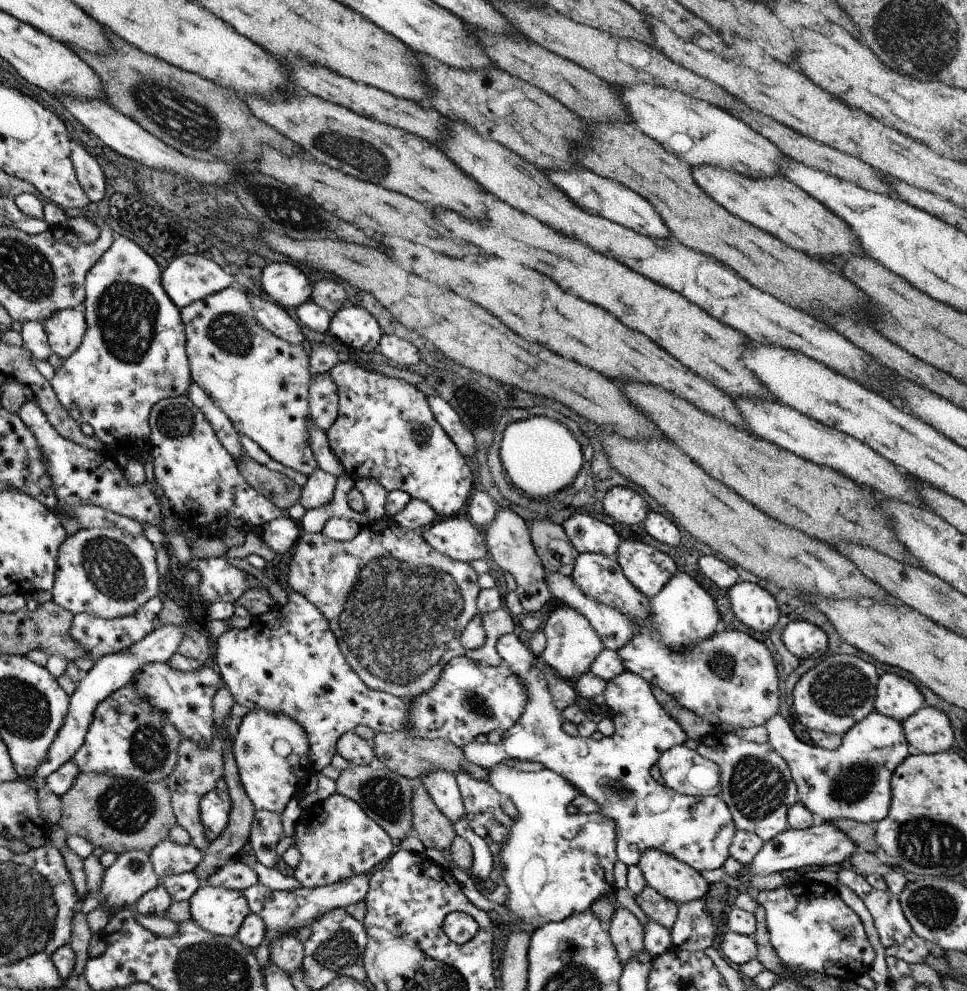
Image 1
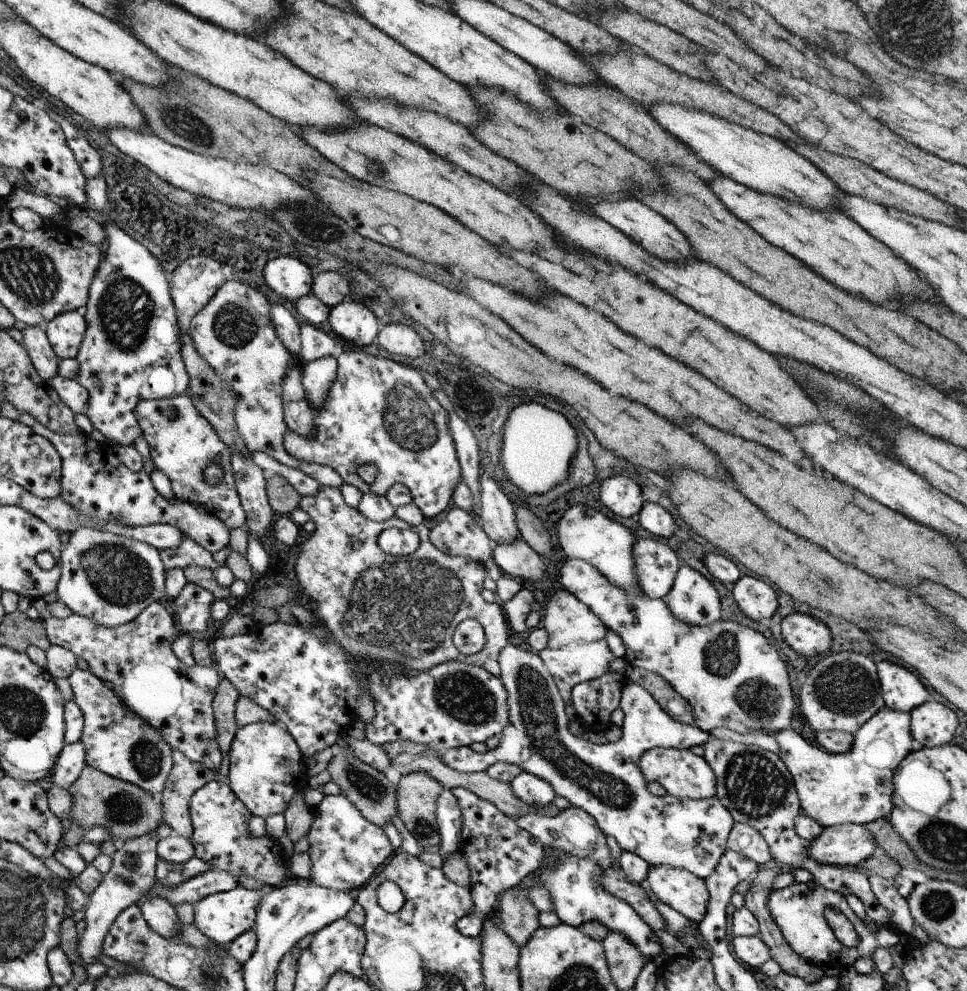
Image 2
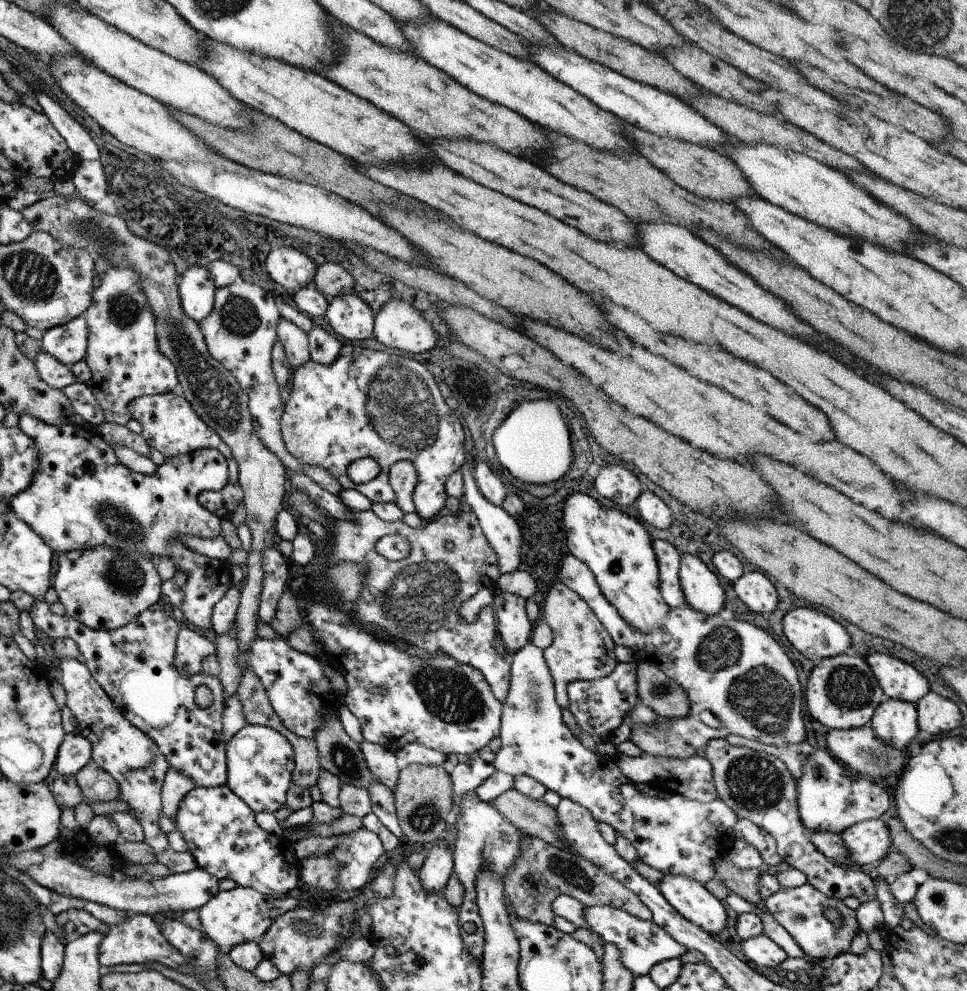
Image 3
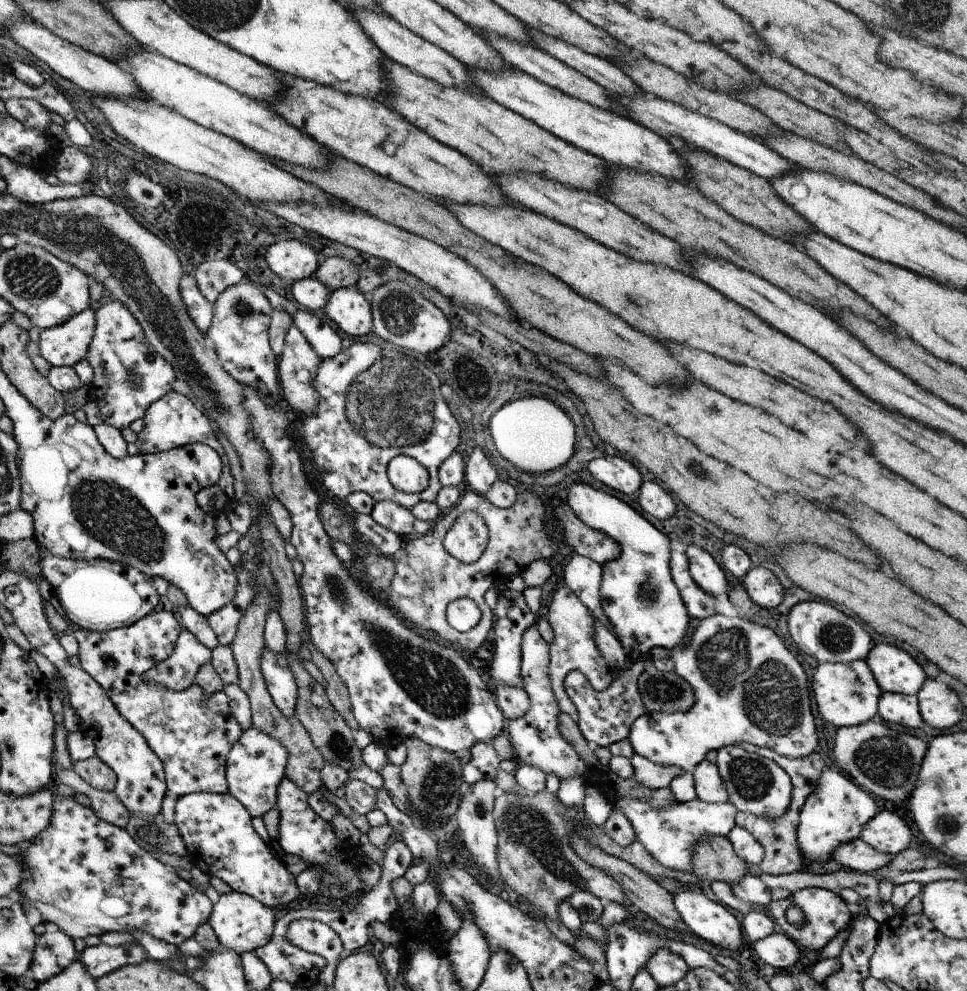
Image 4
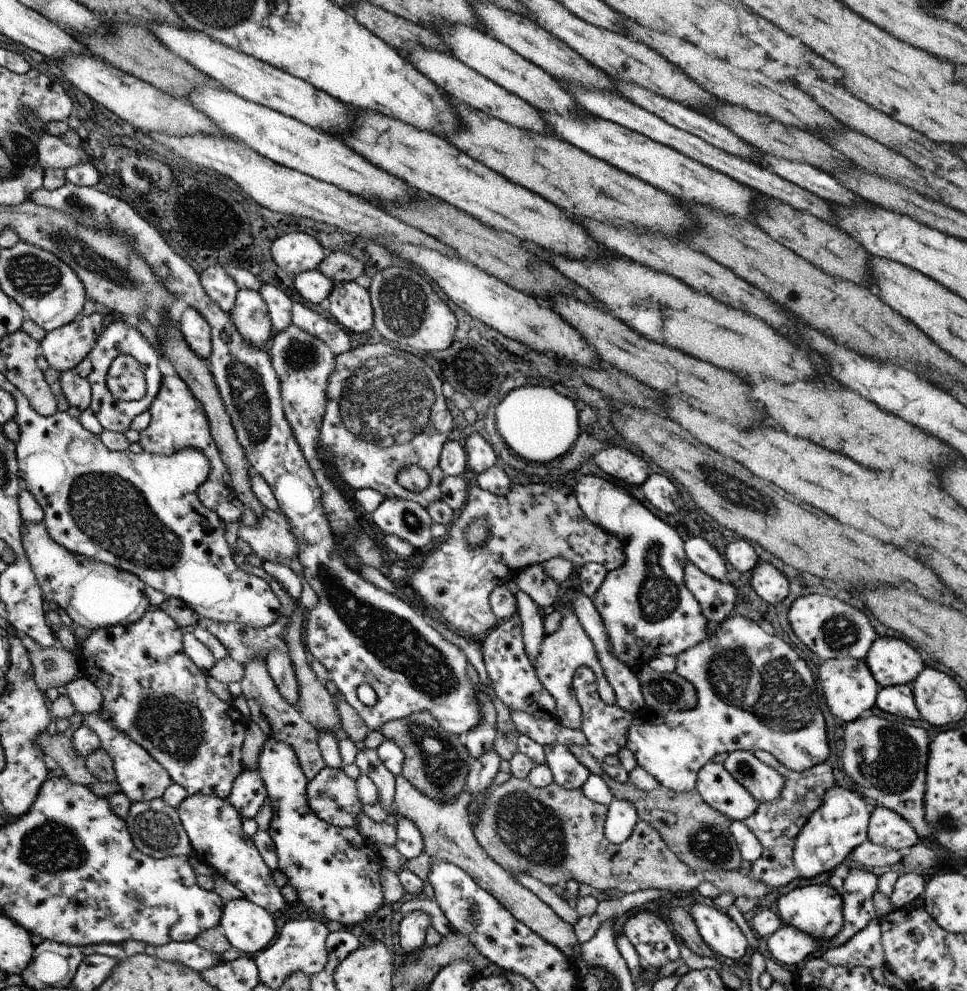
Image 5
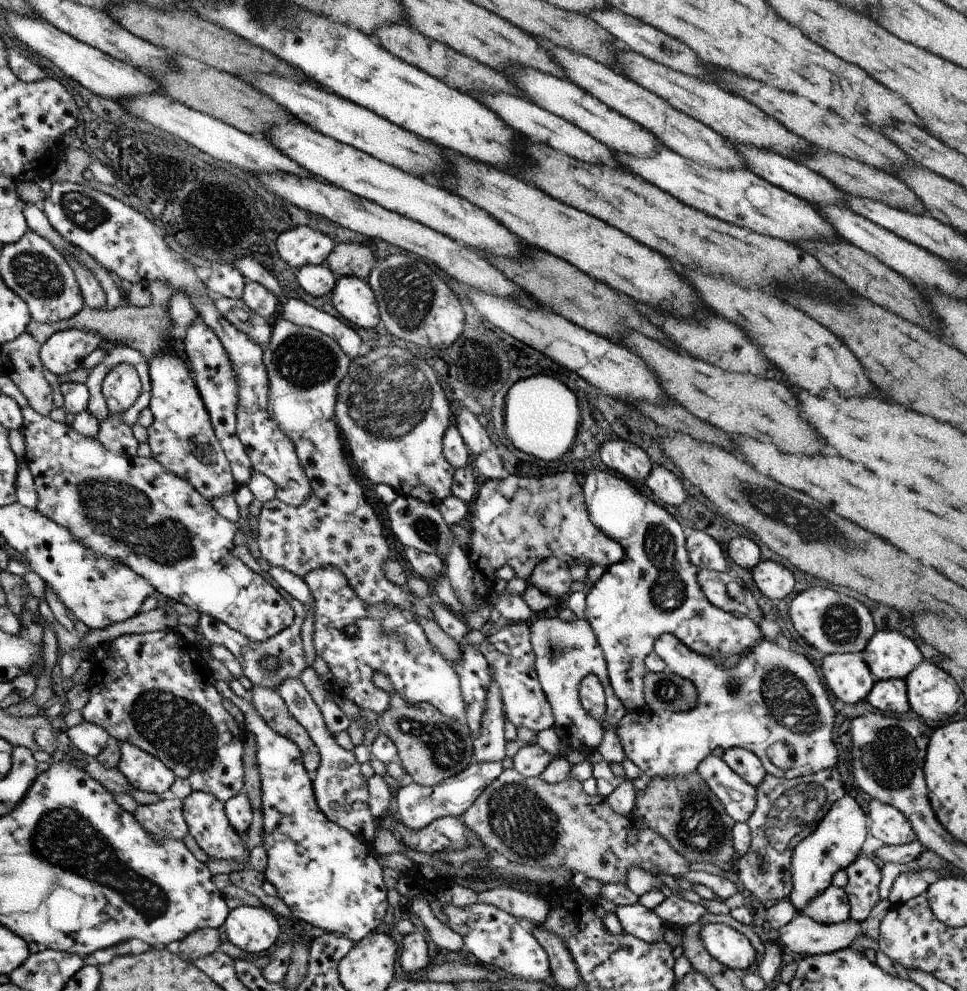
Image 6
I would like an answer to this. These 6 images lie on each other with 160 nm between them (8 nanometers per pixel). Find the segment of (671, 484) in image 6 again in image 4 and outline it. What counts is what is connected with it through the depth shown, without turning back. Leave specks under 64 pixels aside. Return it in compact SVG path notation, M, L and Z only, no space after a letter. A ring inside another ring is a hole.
M650 479L646 480L639 489L638 504L646 514L652 514L660 520L674 516L676 504L672 500L670 491Z

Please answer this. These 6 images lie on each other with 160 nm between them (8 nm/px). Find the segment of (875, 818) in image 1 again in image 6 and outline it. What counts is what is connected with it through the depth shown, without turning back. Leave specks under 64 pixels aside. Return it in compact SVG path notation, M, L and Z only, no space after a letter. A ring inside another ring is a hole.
M904 679L876 680L865 700L874 708L892 714L904 714L911 709ZM846 794L832 804L817 827L796 845L791 860L793 889L788 896L796 910L803 909L811 899L824 892L831 885L834 874L845 870L858 858L862 844L868 836L866 818L854 797Z

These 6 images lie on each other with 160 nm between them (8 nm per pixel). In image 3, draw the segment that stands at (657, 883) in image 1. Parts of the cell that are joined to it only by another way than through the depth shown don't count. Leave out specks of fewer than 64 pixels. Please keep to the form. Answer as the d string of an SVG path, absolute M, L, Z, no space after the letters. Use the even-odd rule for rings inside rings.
M665 875L658 886L662 896L674 907L686 920L694 923L696 926L703 928L712 936L718 934L732 922L732 914L726 911L723 902L714 897L702 883L691 879L686 875Z

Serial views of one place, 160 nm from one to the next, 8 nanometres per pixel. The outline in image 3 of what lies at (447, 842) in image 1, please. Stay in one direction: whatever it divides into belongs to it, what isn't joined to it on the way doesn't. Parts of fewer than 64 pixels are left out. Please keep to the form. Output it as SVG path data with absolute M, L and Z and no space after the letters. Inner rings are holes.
M412 763L399 772L397 787L393 791L395 809L404 840L413 844L430 844L440 839L447 828L453 807L453 782L442 765Z

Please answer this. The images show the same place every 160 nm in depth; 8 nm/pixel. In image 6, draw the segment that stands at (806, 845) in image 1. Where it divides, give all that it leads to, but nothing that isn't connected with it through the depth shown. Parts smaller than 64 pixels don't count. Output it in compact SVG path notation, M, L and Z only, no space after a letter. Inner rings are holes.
M871 799L868 806L868 814L871 818L871 834L874 838L882 840L885 845L903 845L917 838L910 821L895 806Z

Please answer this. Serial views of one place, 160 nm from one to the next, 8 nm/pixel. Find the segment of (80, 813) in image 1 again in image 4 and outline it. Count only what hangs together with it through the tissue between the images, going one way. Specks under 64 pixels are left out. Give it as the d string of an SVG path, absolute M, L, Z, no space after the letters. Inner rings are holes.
M97 754L86 760L74 762L73 769L95 789L113 791L116 787L117 773Z

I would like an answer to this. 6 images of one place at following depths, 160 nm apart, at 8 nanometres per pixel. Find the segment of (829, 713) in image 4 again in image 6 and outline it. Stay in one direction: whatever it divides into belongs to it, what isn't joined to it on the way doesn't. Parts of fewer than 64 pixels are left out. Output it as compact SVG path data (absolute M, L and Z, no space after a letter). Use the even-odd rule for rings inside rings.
M860 653L826 655L822 662L822 674L828 690L846 704L865 700L876 681Z

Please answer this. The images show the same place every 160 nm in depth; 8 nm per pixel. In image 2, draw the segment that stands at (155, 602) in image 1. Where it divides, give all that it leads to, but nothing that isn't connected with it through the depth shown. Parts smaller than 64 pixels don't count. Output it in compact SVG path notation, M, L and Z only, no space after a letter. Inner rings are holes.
M33 599L31 606L38 610L44 621L45 631L52 645L62 645L69 648L77 657L84 658L89 669L103 681L110 682L113 691L117 693L124 704L136 713L143 721L158 729L166 742L174 751L184 753L190 760L203 764L215 775L222 760L220 742L217 740L216 715L213 712L213 700L222 679L216 668L203 667L198 664L192 668L185 665L173 651L173 642L179 636L178 626L172 616L172 611L166 611L160 603L149 604L136 619L120 627L107 627L88 617L70 614L59 619L49 613L44 599Z

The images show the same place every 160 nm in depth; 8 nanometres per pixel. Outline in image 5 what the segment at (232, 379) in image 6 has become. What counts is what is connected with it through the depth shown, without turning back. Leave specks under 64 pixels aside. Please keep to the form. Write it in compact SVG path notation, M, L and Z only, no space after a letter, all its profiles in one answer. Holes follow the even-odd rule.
M187 307L178 322L178 327L196 356L208 361L213 354L212 328L209 321L195 308Z

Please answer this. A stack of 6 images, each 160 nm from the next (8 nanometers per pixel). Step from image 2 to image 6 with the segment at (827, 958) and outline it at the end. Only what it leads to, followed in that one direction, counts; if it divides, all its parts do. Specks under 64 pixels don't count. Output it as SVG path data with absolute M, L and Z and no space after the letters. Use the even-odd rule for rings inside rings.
M830 885L824 892L811 899L798 913L809 916L816 922L831 925L850 919L851 906L843 888Z

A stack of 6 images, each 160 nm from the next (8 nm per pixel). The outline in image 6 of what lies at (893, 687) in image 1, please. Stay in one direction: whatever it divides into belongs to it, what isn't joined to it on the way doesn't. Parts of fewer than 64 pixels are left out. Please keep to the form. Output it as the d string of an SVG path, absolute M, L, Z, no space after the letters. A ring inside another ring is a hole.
M886 629L877 630L870 637L860 656L878 681L905 680L924 660L918 645L911 638L902 632Z

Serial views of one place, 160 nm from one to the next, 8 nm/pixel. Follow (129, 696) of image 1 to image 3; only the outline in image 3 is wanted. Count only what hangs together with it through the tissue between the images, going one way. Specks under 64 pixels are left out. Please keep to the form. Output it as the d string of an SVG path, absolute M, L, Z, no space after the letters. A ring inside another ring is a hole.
M64 657L59 667L59 681L66 691L66 710L71 711L77 722L75 731L89 738L93 748L91 760L117 780L121 792L119 798L128 804L132 816L142 825L144 841L154 849L158 862L175 873L194 870L198 866L190 851L181 853L172 849L167 834L159 827L162 815L161 792L170 769L169 761L162 756L156 742L116 707L86 664Z

